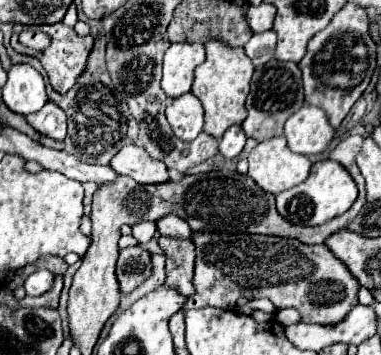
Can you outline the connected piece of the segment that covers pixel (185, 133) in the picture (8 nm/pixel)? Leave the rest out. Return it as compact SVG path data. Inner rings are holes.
M184 93L166 107L168 123L174 131L174 135L182 141L192 141L202 133L202 103L198 103L198 97L192 93Z

